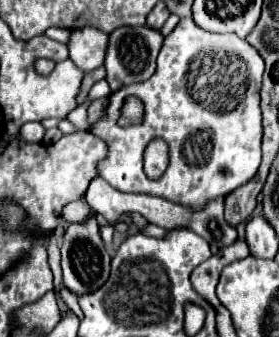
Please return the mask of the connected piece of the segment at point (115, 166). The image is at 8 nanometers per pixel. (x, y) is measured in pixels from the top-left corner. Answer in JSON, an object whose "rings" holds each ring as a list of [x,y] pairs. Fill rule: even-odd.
{"rings":[[[181,18],[173,32],[163,40],[155,74],[143,84],[131,84],[123,90],[109,94],[107,114],[91,128],[91,134],[95,134],[107,144],[107,156],[97,162],[97,176],[107,180],[113,188],[121,192],[147,192],[191,210],[201,210],[207,202],[215,198],[225,198],[227,194],[231,194],[231,190],[247,184],[261,164],[263,126],[259,90],[263,68],[263,58],[255,48],[249,46],[249,42],[237,38],[235,34],[205,32],[191,18]],[[127,96],[137,96],[143,100],[145,120],[139,126],[115,128],[123,98]],[[155,138],[167,142],[169,166],[161,178],[151,180],[143,170],[143,152],[147,144]]]}

